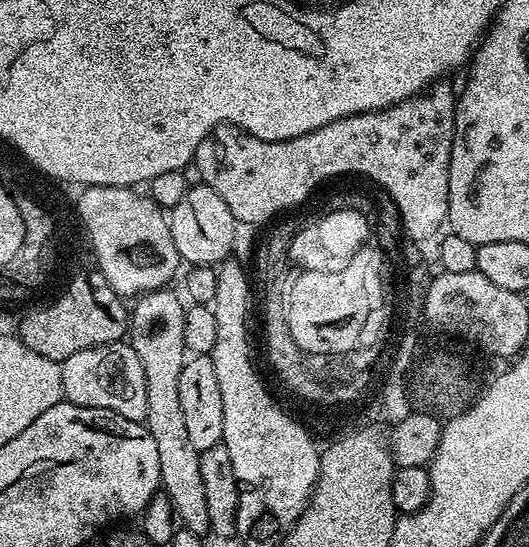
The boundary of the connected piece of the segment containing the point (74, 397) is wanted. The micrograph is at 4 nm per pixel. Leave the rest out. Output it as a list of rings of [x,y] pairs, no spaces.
[[[127,341],[111,342],[108,346],[95,346],[74,352],[74,356],[60,363],[60,371],[64,398],[75,406],[106,408],[138,423],[147,419],[146,376],[142,360],[138,360],[134,348]]]

